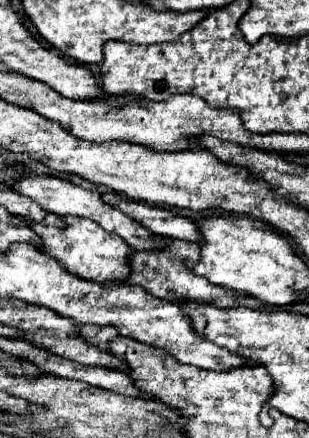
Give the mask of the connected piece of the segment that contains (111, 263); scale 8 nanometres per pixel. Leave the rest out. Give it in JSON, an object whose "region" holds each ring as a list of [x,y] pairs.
{"region":[[[61,216],[61,220],[65,222],[63,228],[43,226],[27,220],[27,224],[35,230],[35,234],[41,240],[39,250],[43,254],[55,258],[65,266],[65,270],[81,278],[93,278],[95,282],[107,282],[109,278],[113,278],[115,282],[125,280],[125,258],[127,258],[129,246],[121,236],[101,230],[101,226],[97,226],[93,220],[87,220],[87,218]]]}

